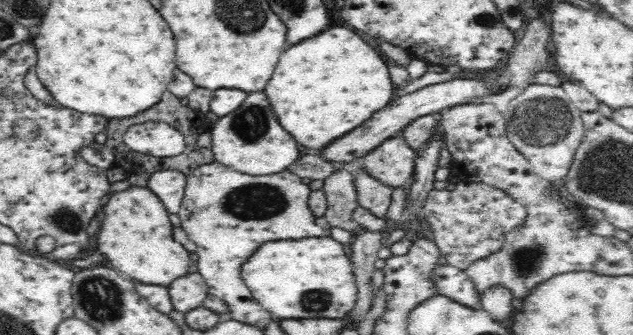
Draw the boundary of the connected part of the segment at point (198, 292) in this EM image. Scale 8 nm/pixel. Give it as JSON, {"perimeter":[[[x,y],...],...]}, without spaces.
{"perimeter":[[[189,272],[186,276],[174,280],[167,291],[174,312],[184,316],[195,308],[203,306],[208,287],[198,272]]]}

